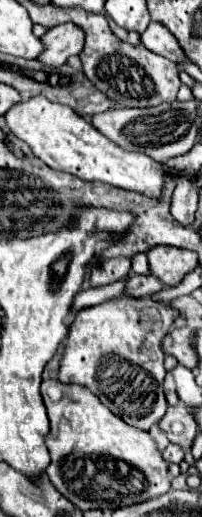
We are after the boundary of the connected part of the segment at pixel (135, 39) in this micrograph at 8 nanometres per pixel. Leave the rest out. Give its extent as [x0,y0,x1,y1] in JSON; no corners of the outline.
[110,21,142,45]

